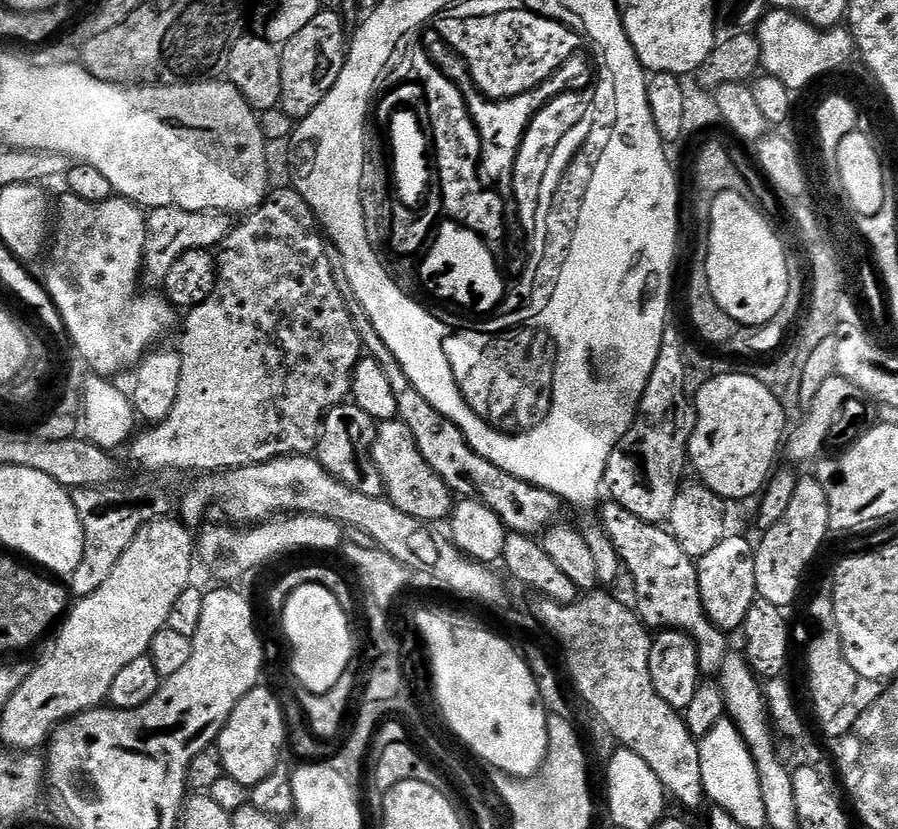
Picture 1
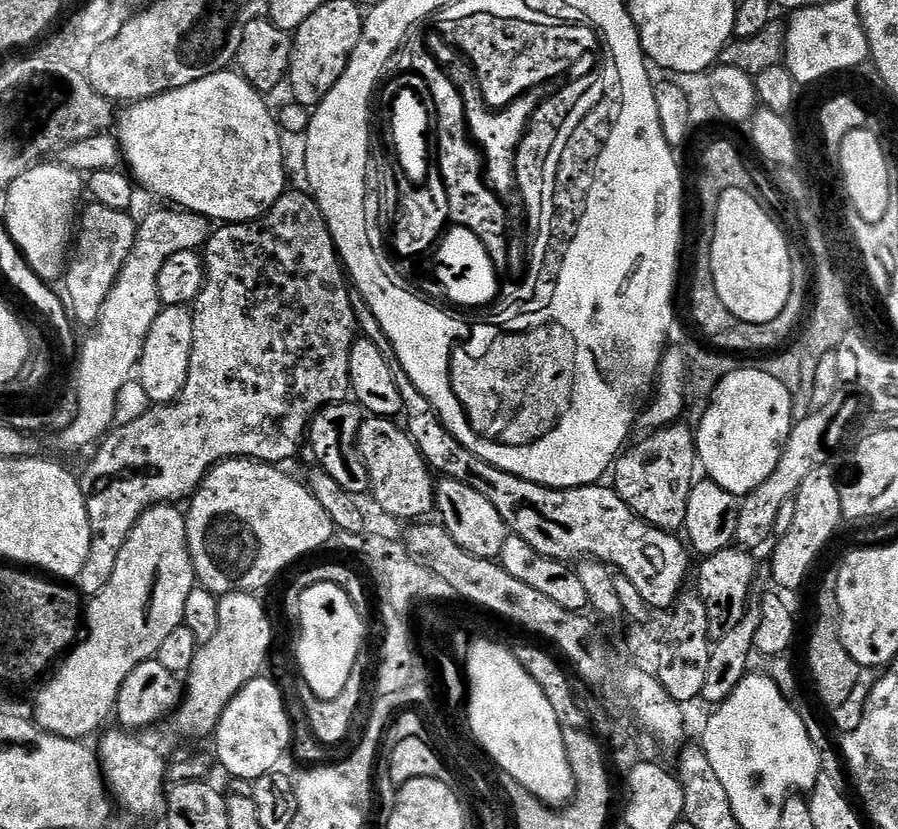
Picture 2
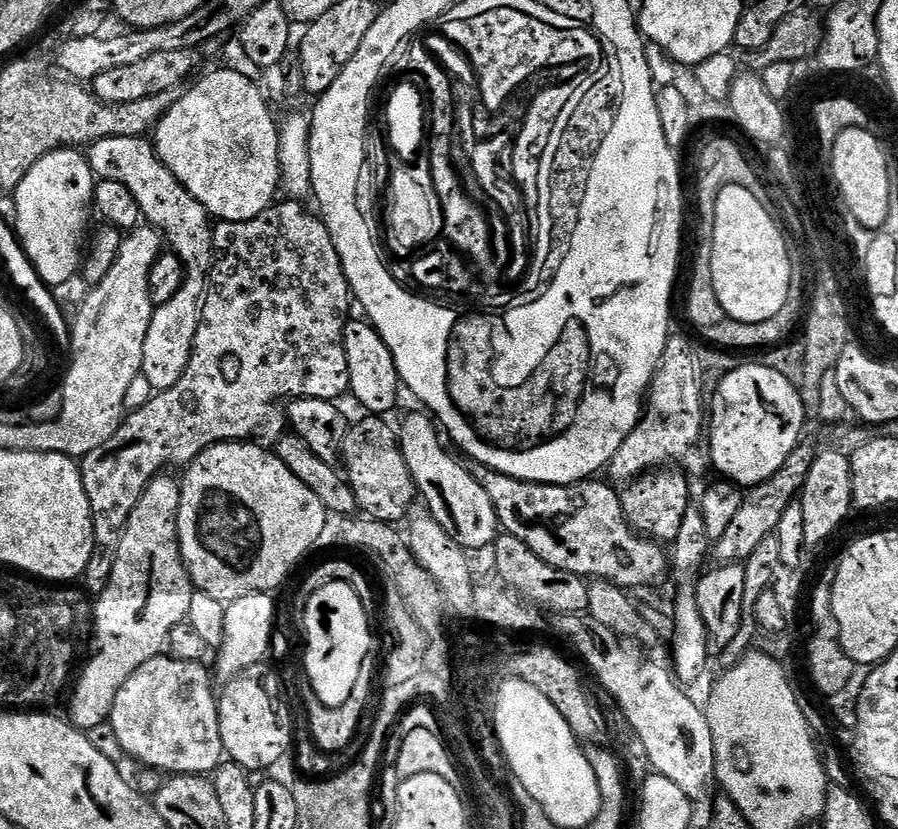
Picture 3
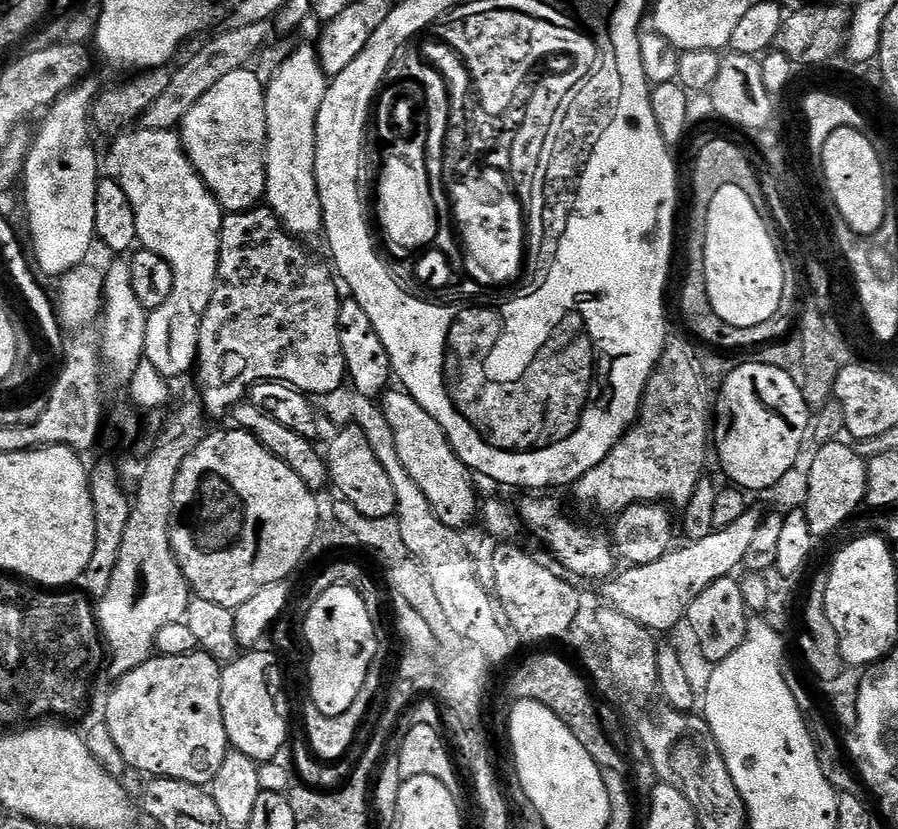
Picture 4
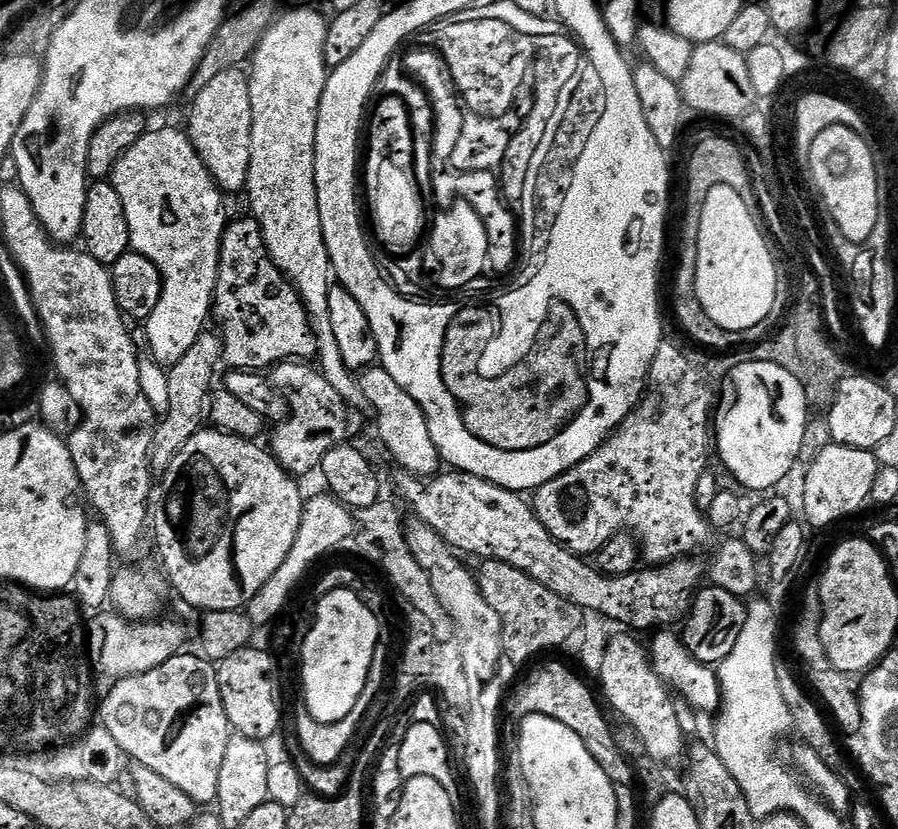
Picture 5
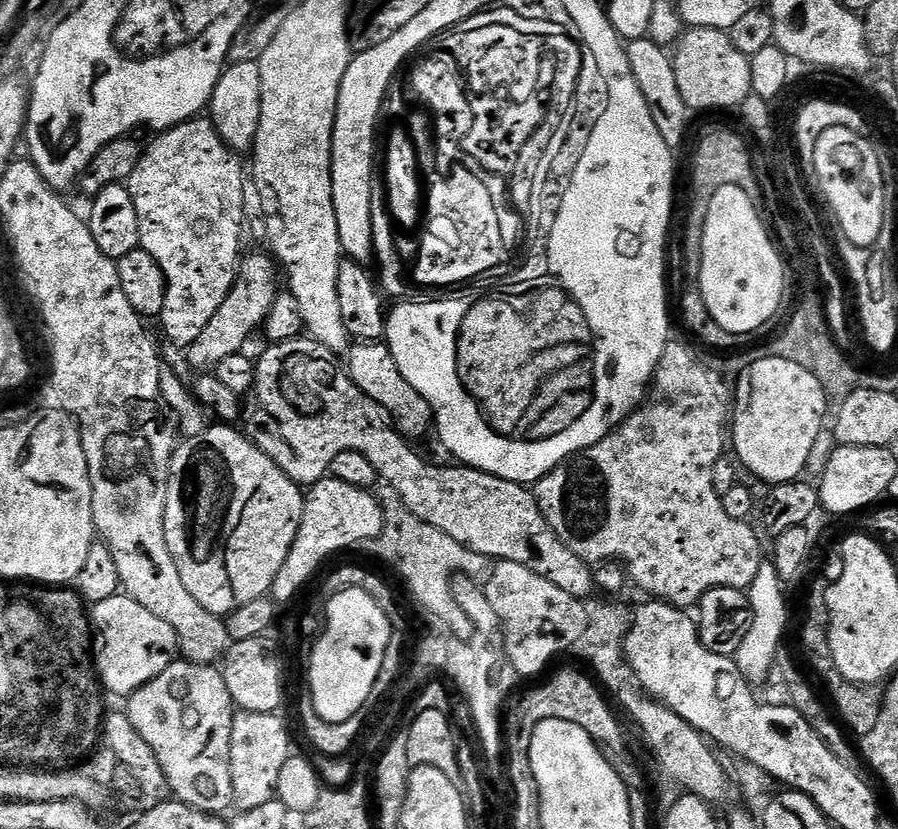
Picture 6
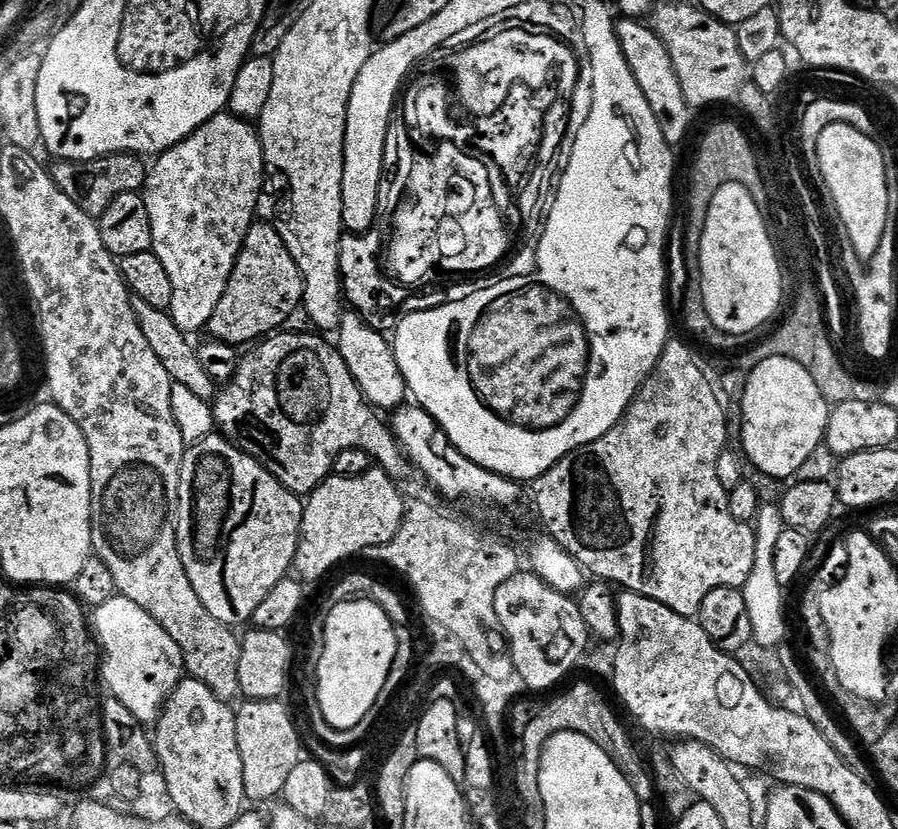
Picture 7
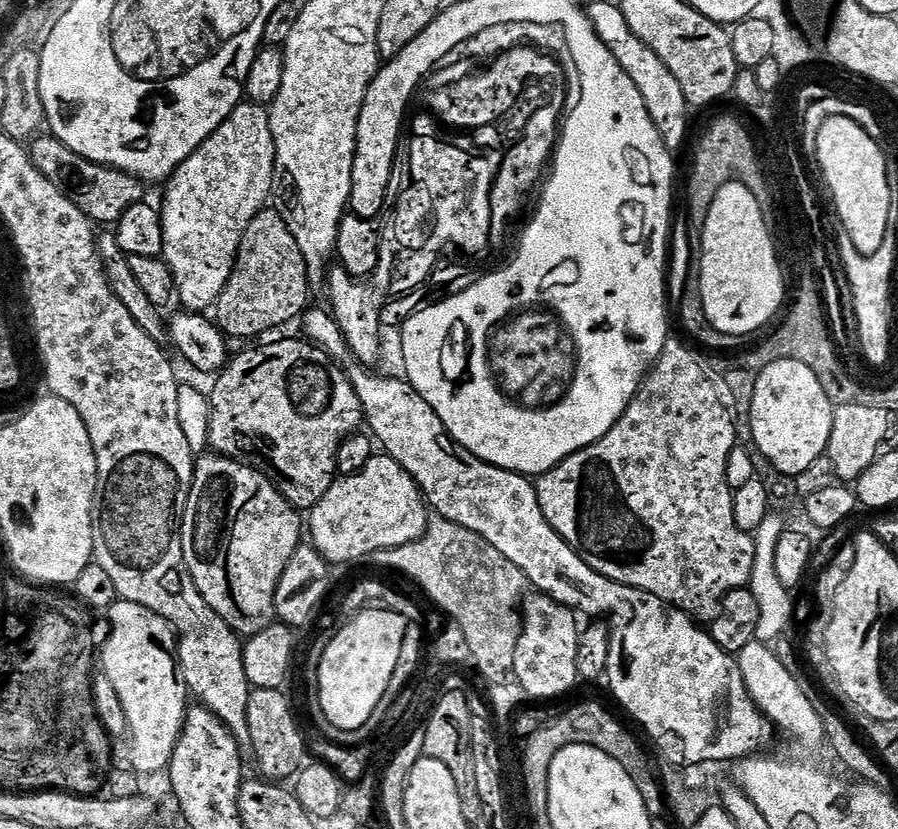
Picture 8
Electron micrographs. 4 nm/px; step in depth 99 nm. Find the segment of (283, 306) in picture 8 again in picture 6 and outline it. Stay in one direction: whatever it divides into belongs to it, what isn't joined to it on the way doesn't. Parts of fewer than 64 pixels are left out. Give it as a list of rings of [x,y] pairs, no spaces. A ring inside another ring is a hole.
[[[252,254],[241,261],[237,268],[237,278],[231,292],[222,302],[222,306],[194,343],[187,345],[185,355],[193,371],[203,374],[213,371],[228,356],[241,353],[248,338],[263,325],[269,314],[270,306],[276,301],[280,289],[276,286],[275,259],[271,255]]]

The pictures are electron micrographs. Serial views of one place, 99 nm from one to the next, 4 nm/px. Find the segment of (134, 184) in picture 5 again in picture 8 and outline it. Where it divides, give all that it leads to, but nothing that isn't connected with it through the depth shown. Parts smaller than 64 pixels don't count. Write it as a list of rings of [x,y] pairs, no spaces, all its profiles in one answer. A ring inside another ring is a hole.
[[[222,122],[210,138],[206,138],[196,152],[190,154],[184,162],[168,177],[164,188],[164,205],[159,205],[162,242],[164,243],[162,258],[170,266],[172,277],[176,283],[175,295],[181,300],[183,307],[190,312],[207,313],[215,305],[227,280],[234,270],[239,243],[246,232],[251,219],[269,203],[272,195],[272,175],[274,168],[254,168],[262,178],[254,178],[252,170],[244,170],[244,166],[236,166],[232,162],[232,146],[228,144],[228,132],[232,132],[232,122]]]

